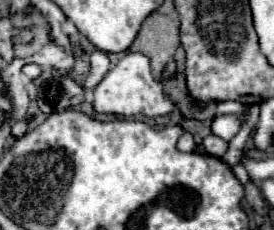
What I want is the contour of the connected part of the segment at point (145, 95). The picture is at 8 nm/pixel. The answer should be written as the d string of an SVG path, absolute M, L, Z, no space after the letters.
M126 53L126 57L122 57L94 87L94 109L98 113L122 113L122 117L160 117L168 115L174 109L174 103L164 93L162 81L152 77L150 59L142 53Z

